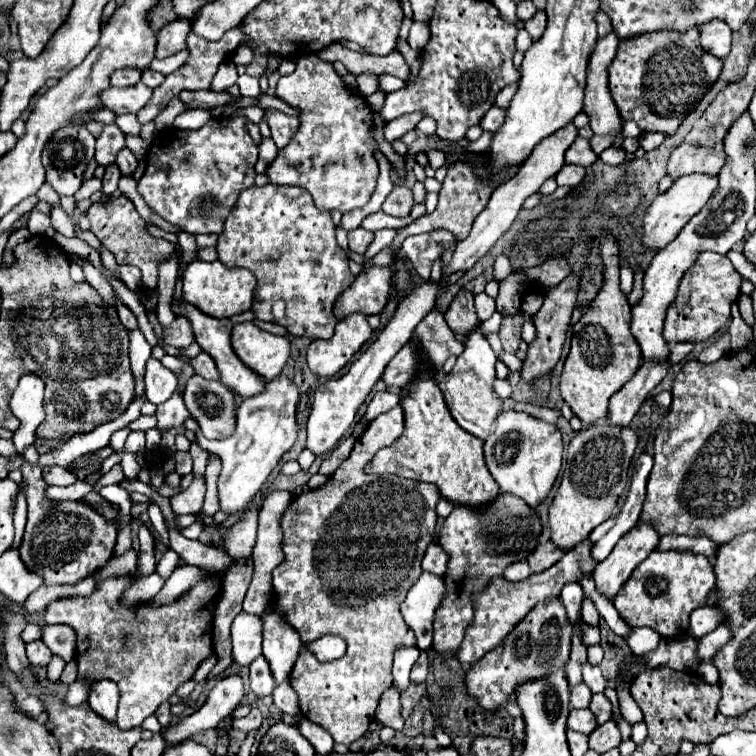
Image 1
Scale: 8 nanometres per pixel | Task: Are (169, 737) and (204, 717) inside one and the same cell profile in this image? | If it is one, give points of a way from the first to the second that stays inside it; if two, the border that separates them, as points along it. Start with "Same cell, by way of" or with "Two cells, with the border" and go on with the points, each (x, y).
Same cell, by way of (186, 727)

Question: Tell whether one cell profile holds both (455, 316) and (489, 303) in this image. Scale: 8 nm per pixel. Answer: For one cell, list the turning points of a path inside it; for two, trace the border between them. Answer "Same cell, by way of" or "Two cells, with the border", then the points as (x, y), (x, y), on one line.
Two cells, with the border (474, 296), (474, 305), (480, 322)

